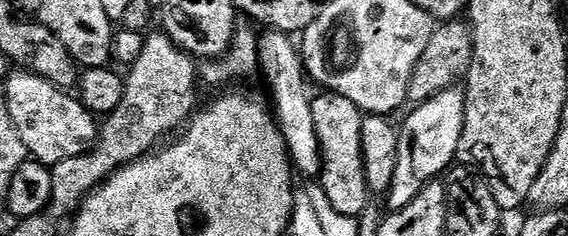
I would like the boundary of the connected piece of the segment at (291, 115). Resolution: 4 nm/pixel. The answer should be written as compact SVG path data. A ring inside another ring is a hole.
M279 32L265 34L259 39L259 69L262 71L262 77L268 81L268 90L272 93L271 105L274 107L276 124L280 127L288 149L288 157L291 158L293 169L299 175L305 174L304 178L308 180L319 179L324 161L320 155L318 128L314 128L313 95L308 94L310 79L304 72L304 59L300 56L297 43L289 35Z

